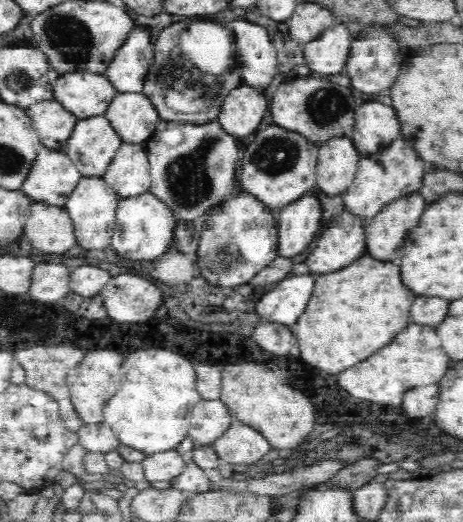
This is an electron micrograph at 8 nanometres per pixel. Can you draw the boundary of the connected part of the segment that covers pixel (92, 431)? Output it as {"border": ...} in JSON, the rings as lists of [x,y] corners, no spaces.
{"border":[[[104,422],[84,423],[76,433],[78,445],[85,448],[88,452],[105,453],[120,445],[113,429]]]}

